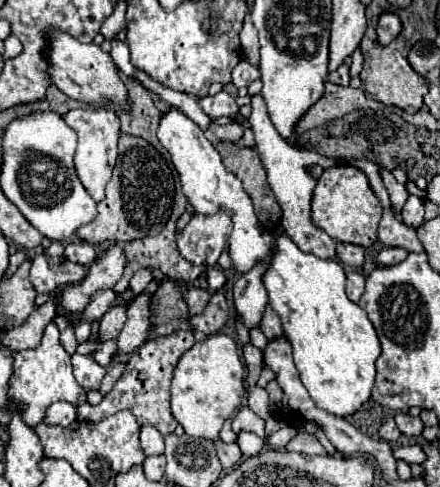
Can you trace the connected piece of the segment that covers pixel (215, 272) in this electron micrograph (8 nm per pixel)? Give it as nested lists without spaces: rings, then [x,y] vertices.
[[[211,268],[211,270],[207,270],[207,284],[209,284],[209,290],[211,290],[211,292],[217,292],[217,290],[225,284],[223,270],[221,270],[221,268]]]

